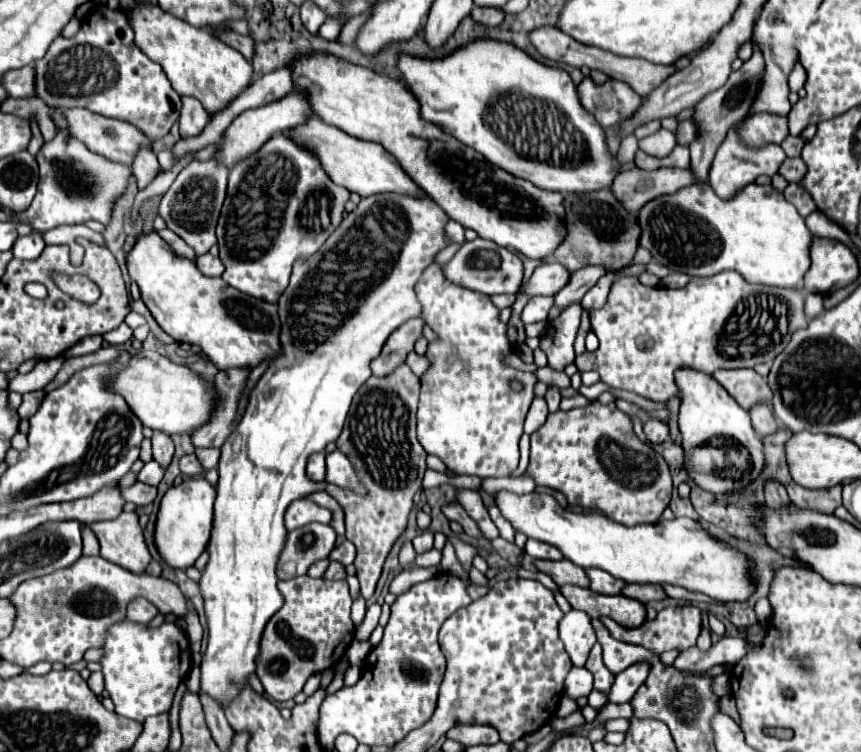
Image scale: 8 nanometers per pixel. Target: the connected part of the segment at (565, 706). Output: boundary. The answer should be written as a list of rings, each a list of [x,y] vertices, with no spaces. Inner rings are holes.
[[[563,694],[561,702],[559,702],[559,710],[557,710],[557,716],[569,716],[569,714],[573,714],[575,710],[579,710],[577,702],[575,702],[573,698],[569,698],[567,694]]]

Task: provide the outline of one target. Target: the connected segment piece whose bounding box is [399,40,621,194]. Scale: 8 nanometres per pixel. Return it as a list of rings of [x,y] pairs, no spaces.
[[[477,40],[465,50],[457,50],[441,60],[423,58],[399,58],[399,70],[407,82],[407,88],[415,94],[421,104],[421,116],[433,120],[443,130],[453,134],[465,146],[473,146],[495,166],[503,166],[519,178],[527,178],[535,186],[553,192],[595,192],[611,188],[621,164],[609,152],[605,130],[589,114],[577,94],[571,76],[561,68],[549,68],[535,62],[523,50],[509,46],[507,42]]]

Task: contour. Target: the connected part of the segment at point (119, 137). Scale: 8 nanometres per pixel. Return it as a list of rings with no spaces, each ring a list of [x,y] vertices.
[[[77,108],[77,110],[61,110],[63,118],[65,118],[65,126],[71,130],[73,136],[81,138],[81,142],[85,142],[85,146],[113,162],[121,162],[121,164],[127,164],[131,166],[137,158],[137,152],[141,148],[147,148],[147,150],[153,150],[153,140],[141,132],[137,126],[129,124],[129,122],[123,122],[123,120],[115,120],[115,118],[105,118],[101,114],[95,114],[95,112],[89,112],[85,108]]]

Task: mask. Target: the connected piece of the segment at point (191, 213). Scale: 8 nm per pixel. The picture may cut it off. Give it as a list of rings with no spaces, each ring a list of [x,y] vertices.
[[[213,160],[209,162],[191,162],[185,166],[167,194],[161,200],[159,206],[159,216],[167,222],[167,228],[173,230],[179,238],[183,238],[197,256],[209,252],[209,248],[217,242],[215,238],[215,226],[217,218],[225,200],[225,190],[227,190],[227,170],[217,170],[213,166]]]

